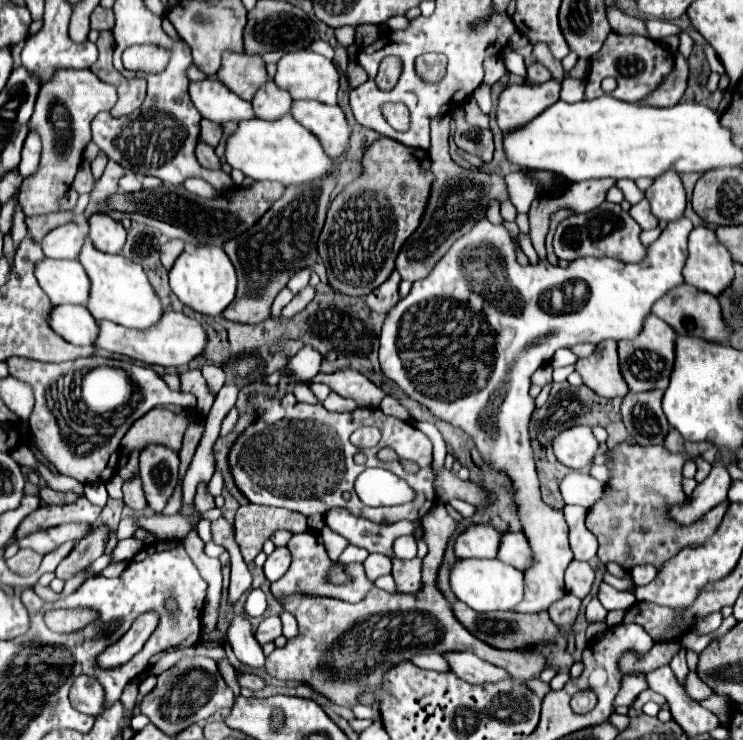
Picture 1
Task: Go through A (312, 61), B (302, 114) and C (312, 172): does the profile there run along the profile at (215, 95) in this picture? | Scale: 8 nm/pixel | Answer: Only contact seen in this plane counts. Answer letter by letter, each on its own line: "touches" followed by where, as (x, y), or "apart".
A: apart
B: apart
C: touches (244, 119)

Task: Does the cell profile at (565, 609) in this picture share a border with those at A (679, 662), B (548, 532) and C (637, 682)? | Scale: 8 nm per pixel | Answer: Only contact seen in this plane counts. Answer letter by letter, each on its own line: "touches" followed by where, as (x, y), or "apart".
A: apart
B: touches (555, 601)
C: apart

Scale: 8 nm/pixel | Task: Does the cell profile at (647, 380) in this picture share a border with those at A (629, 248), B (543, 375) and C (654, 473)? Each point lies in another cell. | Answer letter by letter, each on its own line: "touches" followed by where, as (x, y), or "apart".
A: apart
B: apart
C: apart

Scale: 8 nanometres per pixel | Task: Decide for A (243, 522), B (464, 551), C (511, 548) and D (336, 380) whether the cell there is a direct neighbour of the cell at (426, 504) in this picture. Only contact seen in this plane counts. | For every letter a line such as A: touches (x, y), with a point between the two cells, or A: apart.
A: touches (279, 507)
B: apart
C: apart
D: touches (368, 407)

